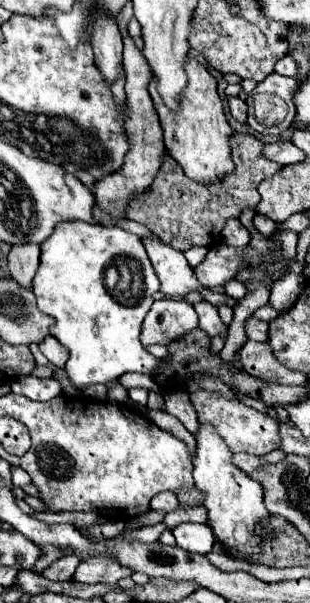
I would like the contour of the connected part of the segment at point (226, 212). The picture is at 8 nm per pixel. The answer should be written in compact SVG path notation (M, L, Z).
M234 134L230 138L230 144L232 144L232 160L236 168L230 176L226 176L224 180L212 186L202 186L188 180L182 168L178 166L178 162L166 154L154 184L150 186L148 192L138 196L128 206L126 218L144 224L160 240L164 240L164 244L170 244L174 250L186 252L192 246L214 248L214 244L220 242L222 238L222 228L226 220L238 218L244 208L254 210L260 202L258 184L264 178L276 174L278 168L282 168L280 164L274 164L262 156L264 144L250 134Z

